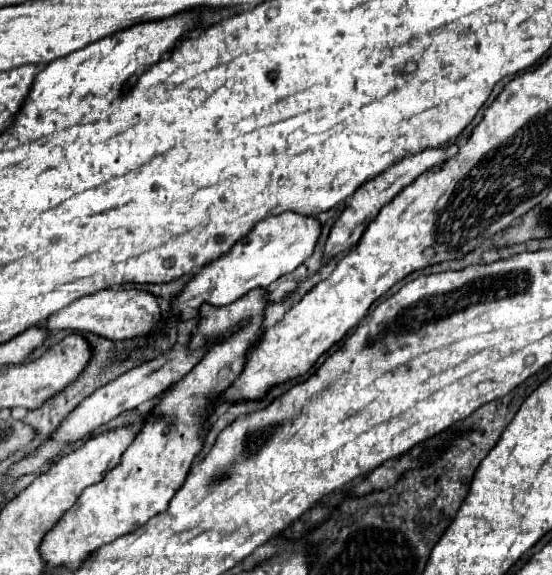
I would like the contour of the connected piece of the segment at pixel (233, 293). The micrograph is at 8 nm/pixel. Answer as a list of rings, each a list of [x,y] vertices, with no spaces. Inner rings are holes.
[[[290,210],[258,222],[254,230],[230,250],[230,254],[218,258],[216,262],[202,268],[196,276],[192,276],[192,280],[174,300],[172,314],[180,320],[180,312],[188,306],[200,308],[204,302],[210,302],[212,306],[226,306],[236,298],[244,296],[248,290],[270,286],[274,280],[288,272],[294,272],[312,256],[320,234],[322,224],[318,218]]]

